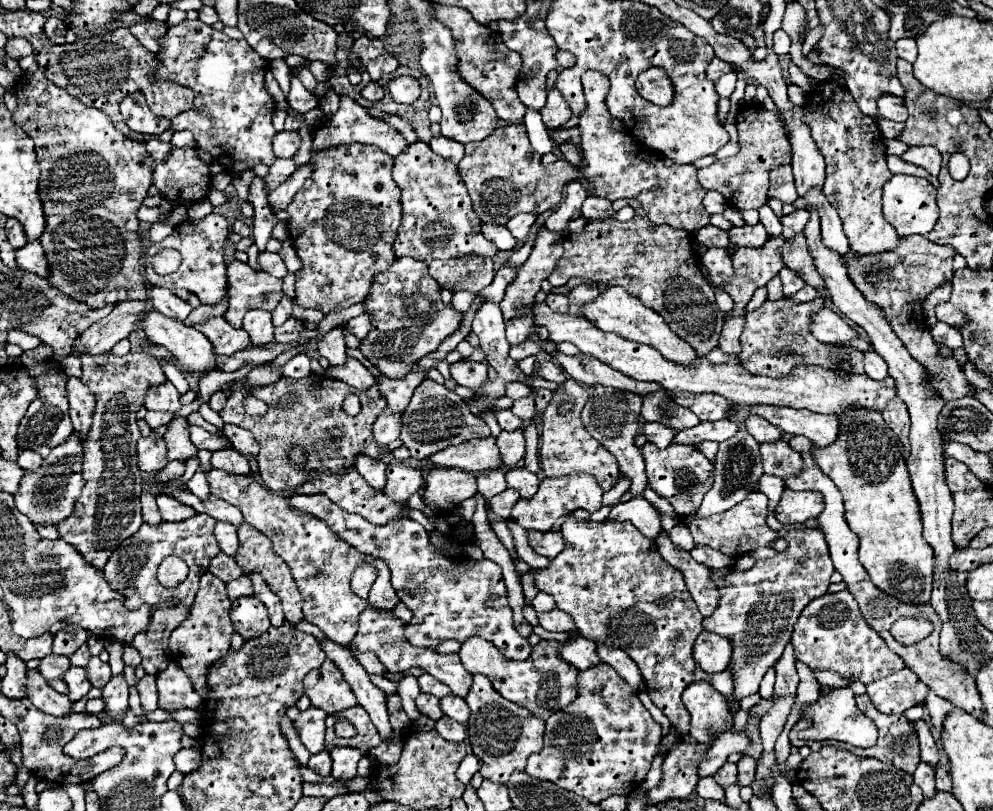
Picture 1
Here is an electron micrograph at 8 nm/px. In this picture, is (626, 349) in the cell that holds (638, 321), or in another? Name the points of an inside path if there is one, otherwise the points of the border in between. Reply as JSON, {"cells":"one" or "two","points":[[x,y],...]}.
{"cells":"two","points":[[583,317],[586,317],[602,332],[613,332],[623,336],[626,340],[633,340],[634,342],[651,346],[658,350],[666,360],[679,365]]}

